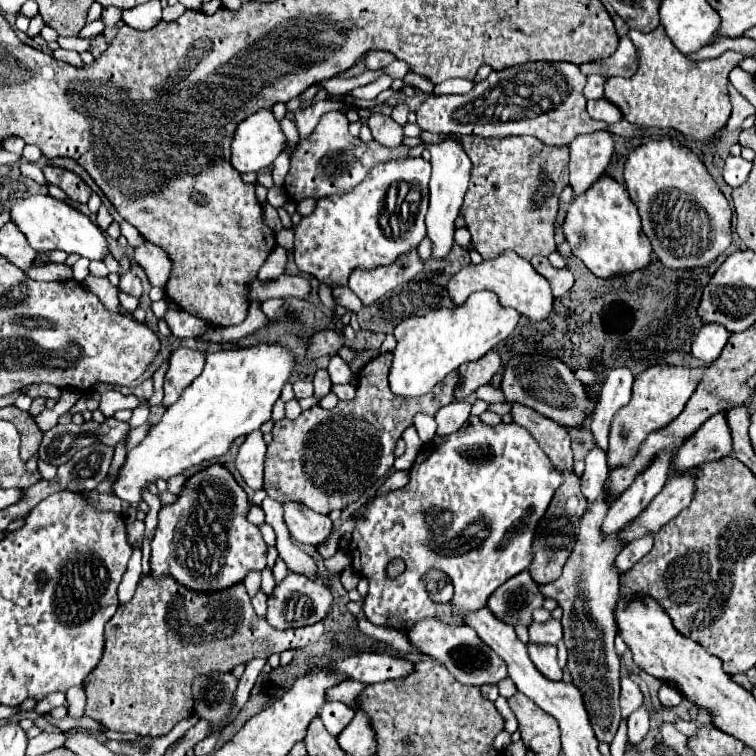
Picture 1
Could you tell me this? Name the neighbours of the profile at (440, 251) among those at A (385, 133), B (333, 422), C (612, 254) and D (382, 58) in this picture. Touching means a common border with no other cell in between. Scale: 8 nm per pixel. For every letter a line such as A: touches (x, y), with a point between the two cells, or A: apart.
A: apart
B: apart
C: apart
D: apart

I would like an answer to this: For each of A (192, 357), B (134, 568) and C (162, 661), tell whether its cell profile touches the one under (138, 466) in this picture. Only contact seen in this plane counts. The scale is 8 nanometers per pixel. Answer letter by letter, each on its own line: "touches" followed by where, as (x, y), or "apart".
A: touches (190, 382)
B: apart
C: apart

